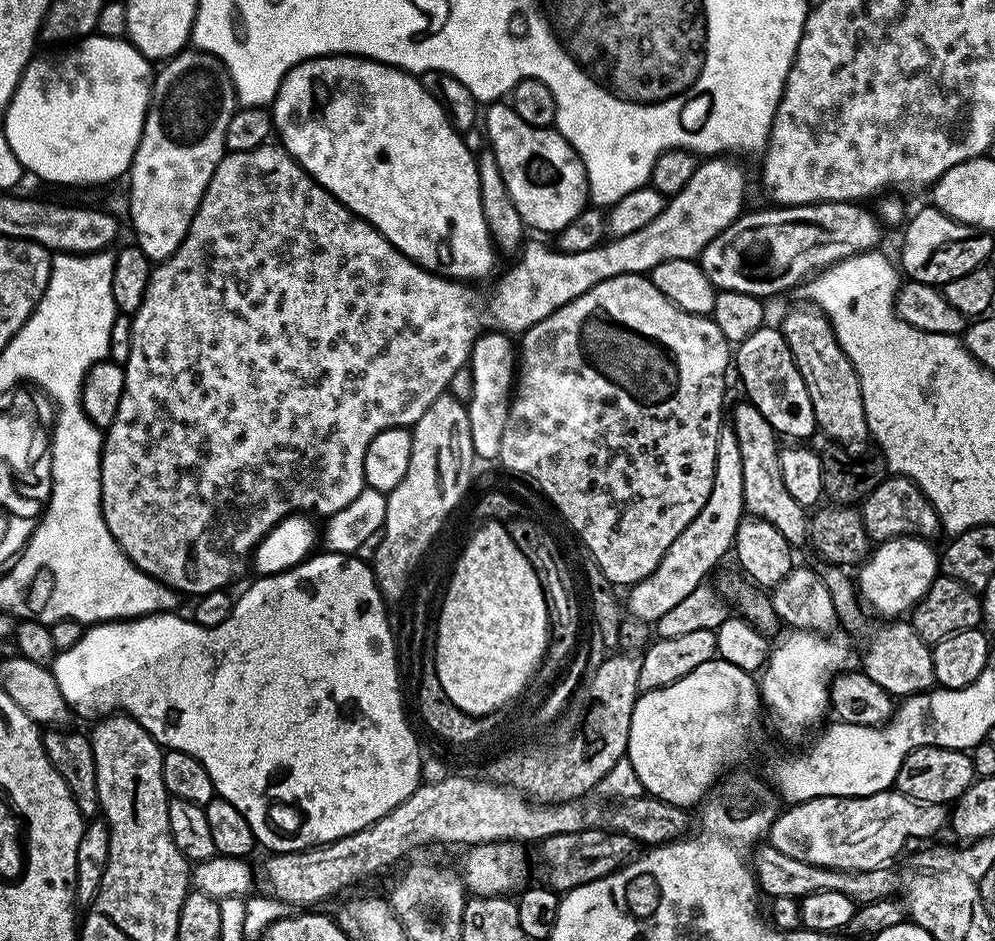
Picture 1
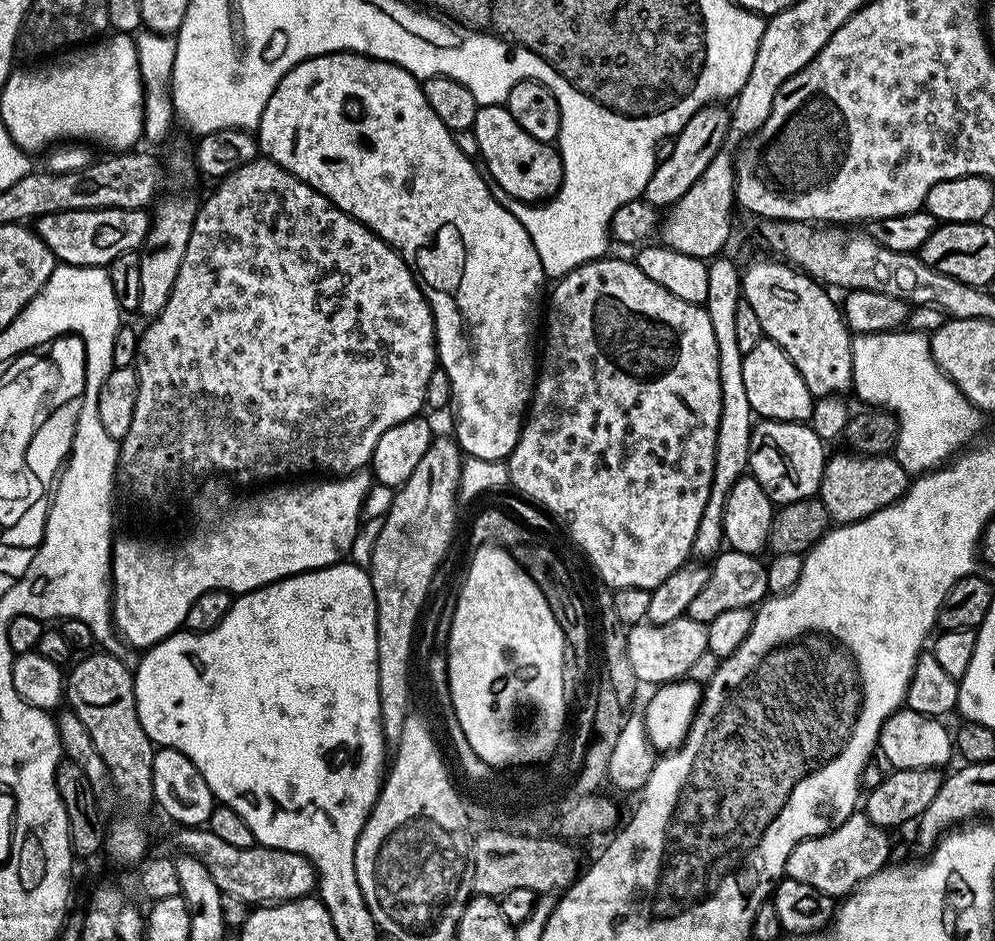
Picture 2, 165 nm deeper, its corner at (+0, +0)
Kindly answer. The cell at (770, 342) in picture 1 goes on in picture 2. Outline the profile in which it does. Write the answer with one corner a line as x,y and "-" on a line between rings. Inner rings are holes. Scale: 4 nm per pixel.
760,339
758,346
754,346
754,350
750,350
750,354
744,356
742,379
746,386
746,398
750,398
750,406
757,417
766,420
785,420
791,424
810,420
814,398
810,390
806,390
806,382
802,382
802,374
798,374
794,362
790,362
788,355
772,340

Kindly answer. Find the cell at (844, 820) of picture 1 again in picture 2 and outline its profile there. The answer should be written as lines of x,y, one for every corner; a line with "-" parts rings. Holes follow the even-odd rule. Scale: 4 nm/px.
853,814
842,822
842,826
798,842
786,858
784,876
789,880
806,882
806,886
814,886
814,890
822,890
822,894
827,896
843,898
889,863
888,836
889,833
870,822
868,816

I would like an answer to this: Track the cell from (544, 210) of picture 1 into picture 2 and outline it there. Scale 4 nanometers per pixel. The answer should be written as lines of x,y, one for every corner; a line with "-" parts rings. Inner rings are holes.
486,104
477,107
474,131
480,147
478,156
482,164
484,159
483,167
487,175
491,177
494,184
496,179
495,187
501,193
504,191
506,195
512,196
508,198
516,202
543,202
560,191
560,185
564,183
564,163
560,161
559,151
552,144
543,144
538,142
538,138
530,138
530,134
526,134
526,130
522,130
522,126
514,122
514,118
504,104

